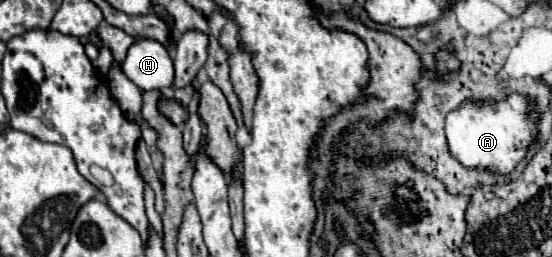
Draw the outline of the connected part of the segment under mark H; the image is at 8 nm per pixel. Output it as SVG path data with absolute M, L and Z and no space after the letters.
M140 39L128 49L122 63L113 61L112 65L122 69L122 73L142 91L164 89L174 81L174 65L166 47L152 39Z

